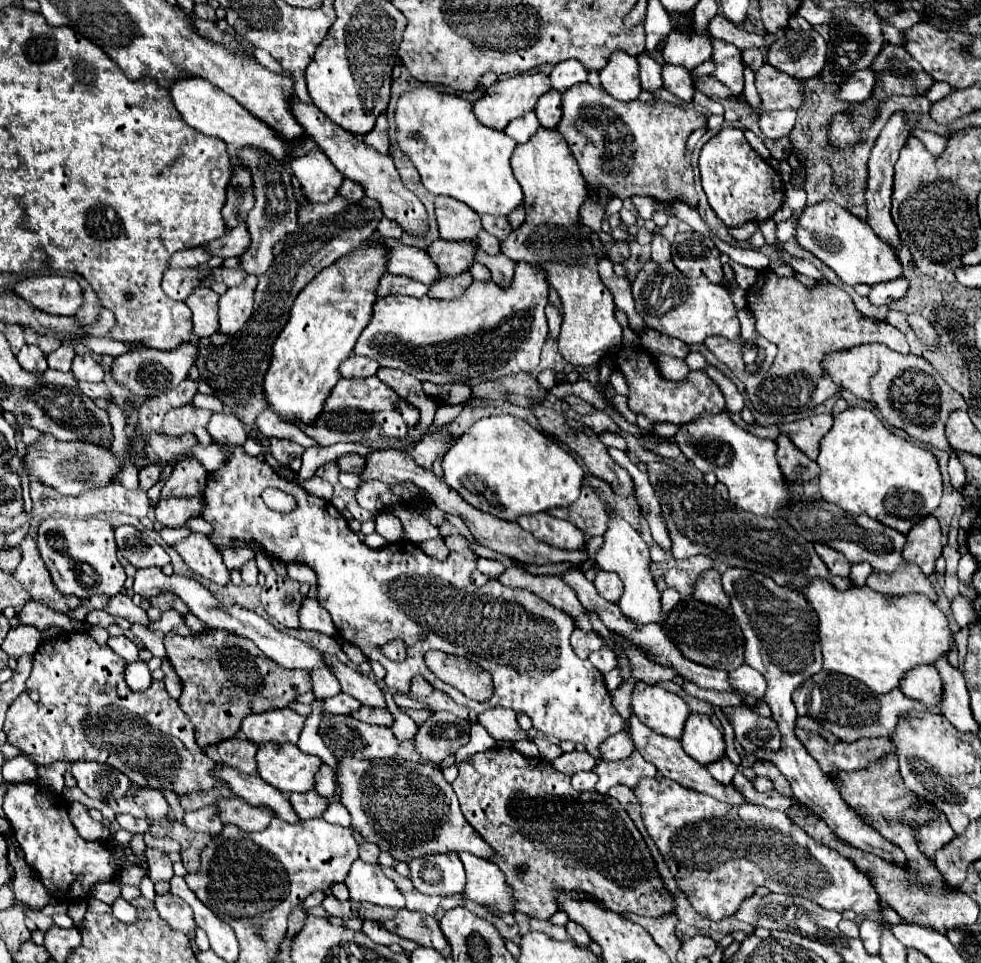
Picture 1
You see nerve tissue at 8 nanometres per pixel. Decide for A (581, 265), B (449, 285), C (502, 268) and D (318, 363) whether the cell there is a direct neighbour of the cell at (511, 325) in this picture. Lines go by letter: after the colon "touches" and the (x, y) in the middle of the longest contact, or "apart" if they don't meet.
A: touches (538, 268)
B: touches (465, 290)
C: touches (510, 281)
D: touches (366, 325)

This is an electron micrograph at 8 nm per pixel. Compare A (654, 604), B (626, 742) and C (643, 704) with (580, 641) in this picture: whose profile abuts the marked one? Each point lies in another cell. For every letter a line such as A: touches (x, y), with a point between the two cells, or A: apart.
A: apart
B: apart
C: apart

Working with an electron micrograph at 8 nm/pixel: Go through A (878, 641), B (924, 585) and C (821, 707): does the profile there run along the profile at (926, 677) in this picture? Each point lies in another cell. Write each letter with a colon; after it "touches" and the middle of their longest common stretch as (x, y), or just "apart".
A: touches (912, 669)
B: apart
C: touches (911, 698)

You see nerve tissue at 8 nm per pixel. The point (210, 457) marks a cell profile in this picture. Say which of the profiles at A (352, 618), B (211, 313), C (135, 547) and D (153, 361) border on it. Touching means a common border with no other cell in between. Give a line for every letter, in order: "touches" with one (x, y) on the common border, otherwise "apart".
A: touches (220, 465)
B: apart
C: apart
D: apart

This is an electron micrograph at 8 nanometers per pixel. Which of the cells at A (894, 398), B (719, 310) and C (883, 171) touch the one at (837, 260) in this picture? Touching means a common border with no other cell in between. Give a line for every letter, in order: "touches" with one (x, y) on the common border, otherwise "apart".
A: apart
B: apart
C: touches (879, 236)

